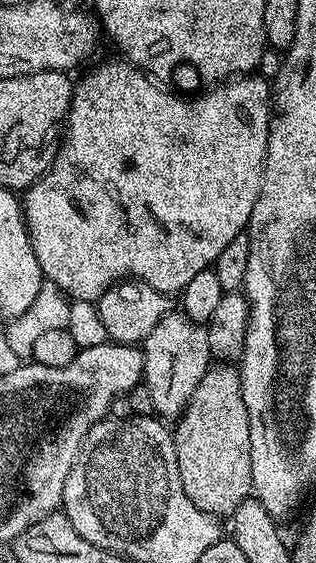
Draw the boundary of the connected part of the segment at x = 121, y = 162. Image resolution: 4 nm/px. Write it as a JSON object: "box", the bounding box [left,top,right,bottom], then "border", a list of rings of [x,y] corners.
{"box":[24,59,272,302],"border":[[[125,59],[117,60],[96,66],[82,82],[79,80],[75,84],[74,98],[70,104],[70,113],[66,116],[64,136],[58,146],[54,165],[24,193],[30,242],[36,251],[43,278],[47,282],[54,282],[66,297],[74,301],[97,302],[113,285],[127,279],[143,281],[167,295],[181,294],[186,285],[192,283],[193,277],[200,275],[200,271],[211,268],[220,251],[224,251],[224,247],[228,247],[228,243],[232,243],[232,239],[236,239],[236,235],[240,235],[249,226],[252,207],[256,207],[256,199],[262,186],[262,172],[266,166],[272,116],[272,85],[269,80],[265,81],[259,75],[242,75],[211,88],[214,89],[211,93],[203,92],[187,99],[169,88],[161,89],[158,86],[161,84],[151,80],[137,65],[132,65]]]}

